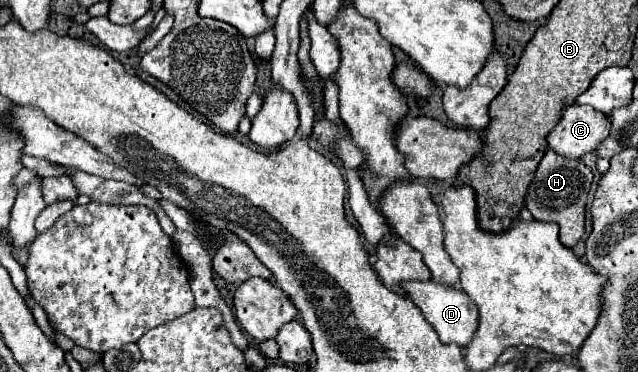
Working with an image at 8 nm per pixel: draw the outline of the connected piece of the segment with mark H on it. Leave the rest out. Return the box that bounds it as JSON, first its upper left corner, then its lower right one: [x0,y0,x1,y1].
[525,150,593,248]

